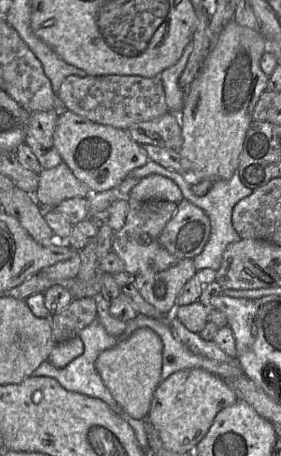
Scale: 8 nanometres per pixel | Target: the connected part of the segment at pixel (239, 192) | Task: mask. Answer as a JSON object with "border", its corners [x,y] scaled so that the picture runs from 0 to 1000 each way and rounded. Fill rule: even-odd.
{"border":[[[534,349],[520,355],[516,362],[466,373],[452,386],[470,386],[488,395],[498,395],[541,382],[577,384],[616,395],[616,399],[623,399],[637,408],[651,434],[712,454],[737,469],[751,491],[747,520],[715,555],[687,566],[687,575],[701,594],[722,588],[747,588],[772,594],[786,581],[790,559],[801,544],[819,533],[843,531],[858,524],[826,496],[829,454],[847,441],[897,425],[900,417],[865,406],[854,395],[847,375],[840,373],[822,390],[765,397],[758,408],[730,428],[698,430],[683,421],[683,404],[673,384],[641,382],[626,375],[594,371]]]}

